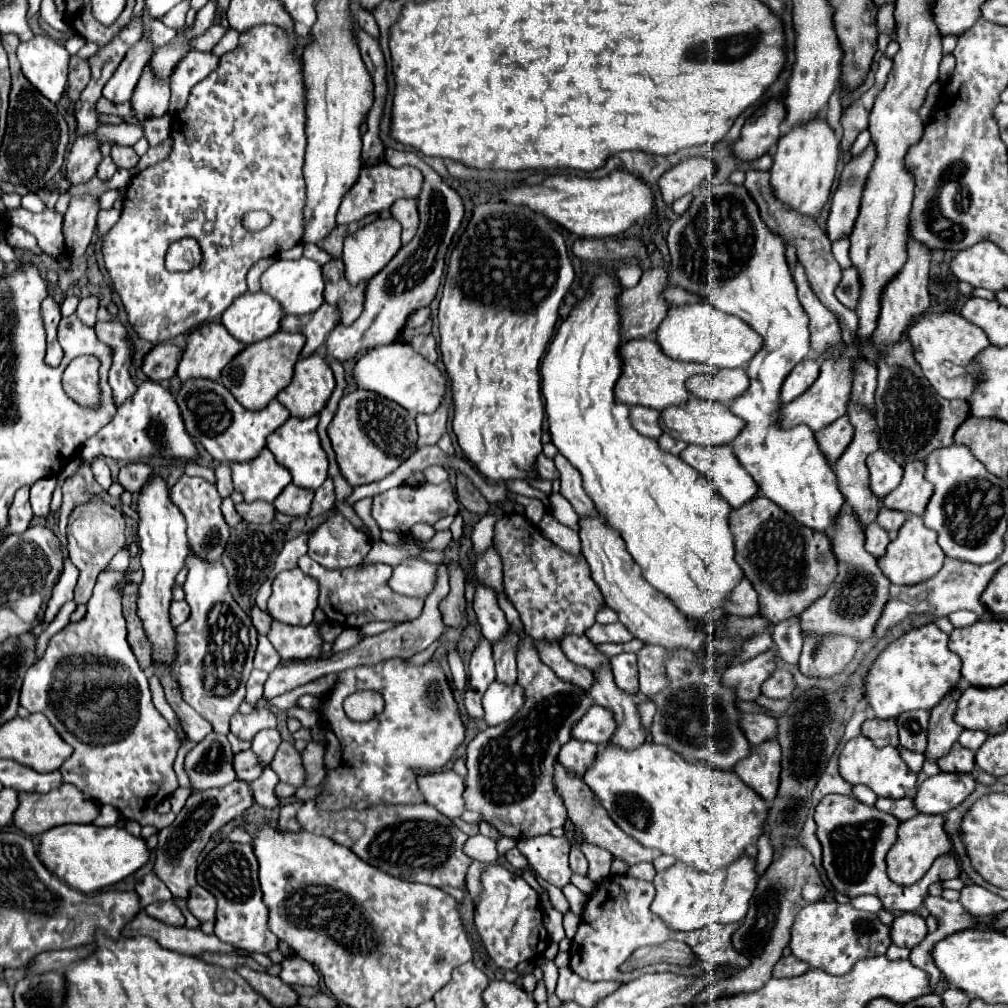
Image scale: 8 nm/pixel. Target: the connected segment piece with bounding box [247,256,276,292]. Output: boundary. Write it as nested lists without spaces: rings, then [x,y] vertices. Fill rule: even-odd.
[[[274,256],[263,258],[249,270],[249,274],[247,274],[247,286],[249,286],[249,292],[259,292],[261,290],[261,274],[263,274],[263,272],[267,270],[267,266],[273,264],[275,260],[276,258]]]

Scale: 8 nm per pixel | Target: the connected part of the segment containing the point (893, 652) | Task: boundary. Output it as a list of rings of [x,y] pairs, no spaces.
[[[931,622],[907,632],[885,648],[885,652],[873,664],[865,688],[869,706],[875,710],[877,718],[887,720],[909,710],[931,710],[955,688],[959,688],[961,660],[957,654],[949,652],[947,640],[949,636]]]

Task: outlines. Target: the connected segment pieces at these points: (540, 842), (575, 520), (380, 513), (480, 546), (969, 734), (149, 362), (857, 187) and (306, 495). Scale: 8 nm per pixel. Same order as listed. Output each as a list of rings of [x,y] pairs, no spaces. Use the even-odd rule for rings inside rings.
[[[535,836],[529,840],[517,842],[517,848],[521,854],[529,860],[533,870],[547,880],[549,884],[563,888],[571,878],[571,868],[567,864],[571,844],[567,836],[555,838],[555,836]]]
[[[560,492],[552,493],[549,497],[549,512],[553,515],[555,520],[575,532],[579,532],[579,516],[575,514],[573,506],[561,496]]]
[[[449,480],[441,482],[441,484],[419,484],[419,486],[397,486],[391,488],[379,496],[373,498],[373,510],[371,516],[375,518],[375,522],[379,524],[381,530],[391,530],[399,536],[407,536],[411,532],[411,528],[419,522],[423,524],[435,524],[437,520],[449,516],[449,514],[457,514],[459,512],[459,504],[455,498],[455,490],[453,484]]]
[[[489,514],[489,516],[483,516],[479,522],[477,522],[477,526],[475,526],[475,530],[473,530],[473,536],[471,536],[471,542],[473,542],[473,552],[475,552],[475,556],[479,556],[481,552],[485,552],[487,550],[487,542],[491,542],[493,540],[493,524],[495,524],[495,516],[493,514]]]
[[[963,730],[963,734],[959,736],[959,742],[969,750],[977,750],[985,742],[985,738],[987,734],[981,730]]]
[[[169,342],[157,344],[153,350],[149,350],[145,354],[141,370],[153,382],[169,380],[177,370],[179,354],[181,354],[181,350],[175,344],[169,344]]]
[[[869,142],[869,146],[855,158],[851,158],[837,180],[837,188],[833,192],[833,202],[829,208],[827,218],[827,236],[831,242],[841,240],[843,236],[851,236],[855,220],[859,216],[861,198],[865,190],[865,182],[869,178],[869,172],[873,168],[873,162],[877,158],[875,144]]]
[[[289,484],[289,488],[285,488],[285,492],[281,492],[281,496],[277,496],[277,500],[273,502],[273,506],[281,514],[303,516],[303,514],[309,512],[313,496],[315,496],[313,490]]]

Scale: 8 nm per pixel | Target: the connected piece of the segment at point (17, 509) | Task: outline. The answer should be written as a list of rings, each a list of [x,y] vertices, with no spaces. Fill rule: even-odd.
[[[23,486],[17,490],[15,494],[15,500],[11,504],[11,510],[9,510],[9,528],[7,532],[9,534],[21,534],[29,528],[31,520],[33,520],[33,512],[31,512],[31,506],[29,506],[29,486]]]

